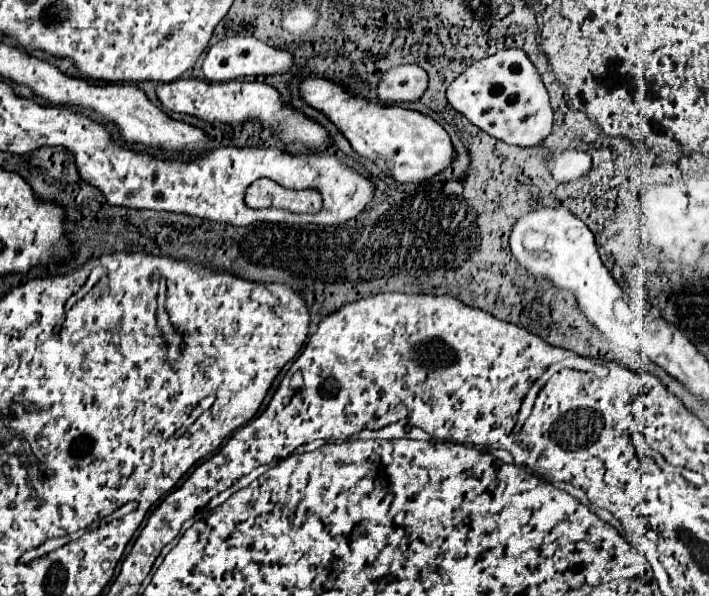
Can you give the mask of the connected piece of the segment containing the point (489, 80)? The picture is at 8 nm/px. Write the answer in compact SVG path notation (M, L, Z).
M501 49L473 63L449 85L447 99L473 125L509 145L537 145L549 135L553 125L549 95L523 49Z

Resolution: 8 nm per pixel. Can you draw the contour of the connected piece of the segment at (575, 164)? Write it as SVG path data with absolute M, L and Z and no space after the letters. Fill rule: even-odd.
M563 151L555 157L553 177L561 183L585 177L591 171L591 157L579 151Z

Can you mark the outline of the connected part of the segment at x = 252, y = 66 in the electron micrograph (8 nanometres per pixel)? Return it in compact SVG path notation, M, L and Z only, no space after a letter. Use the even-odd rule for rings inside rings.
M229 37L213 47L209 47L205 61L203 61L203 75L209 81L229 81L229 79L239 79L239 77L259 77L259 75L285 75L295 69L295 59L291 53L275 49L265 45L263 41L255 37Z

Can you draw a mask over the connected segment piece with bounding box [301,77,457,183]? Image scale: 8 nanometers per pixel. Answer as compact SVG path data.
M307 77L301 83L301 97L311 107L323 111L343 131L359 155L373 161L385 175L399 183L421 183L443 173L457 159L457 151L447 131L437 121L419 111L409 111L399 105L383 107L369 103L367 99L347 95L341 85L321 77Z

